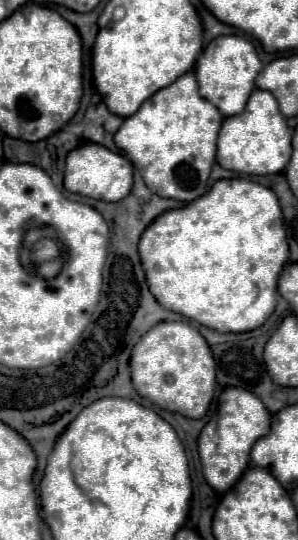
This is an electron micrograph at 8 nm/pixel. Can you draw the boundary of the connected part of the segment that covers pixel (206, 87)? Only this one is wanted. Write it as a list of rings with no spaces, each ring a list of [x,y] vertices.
[[[217,36],[199,56],[195,64],[195,76],[203,98],[215,104],[223,116],[231,116],[243,112],[243,106],[247,104],[247,98],[255,88],[255,76],[261,68],[263,64],[257,58],[255,46],[249,40],[241,36]]]

